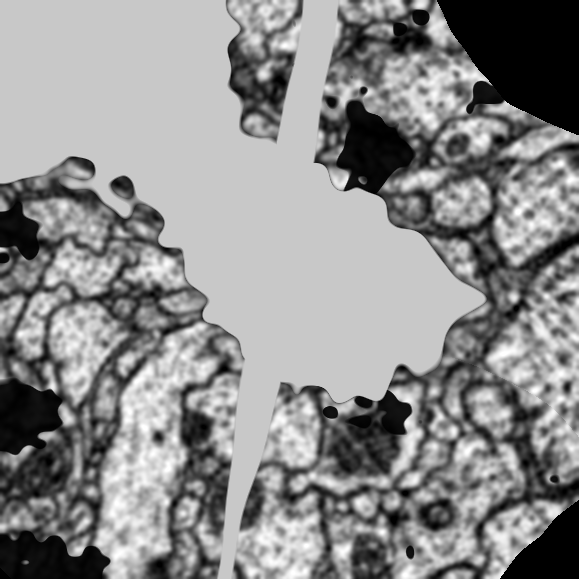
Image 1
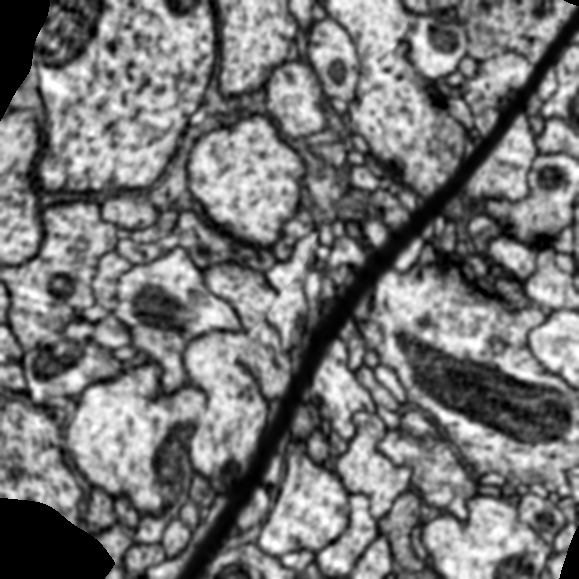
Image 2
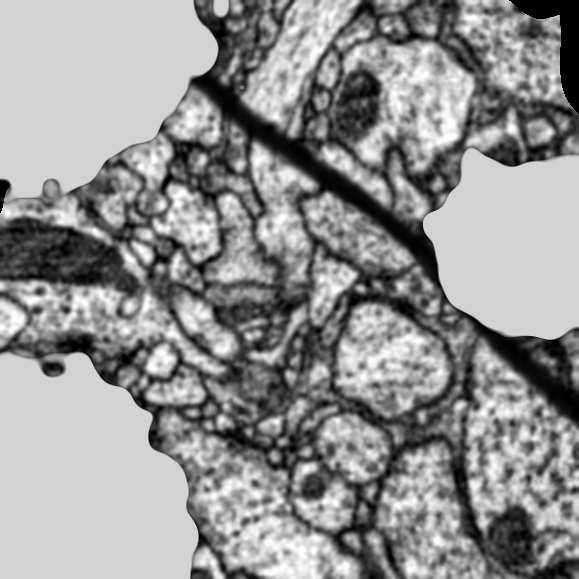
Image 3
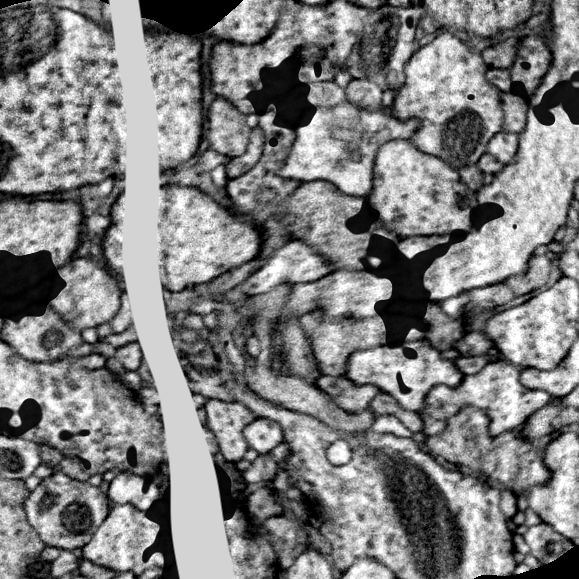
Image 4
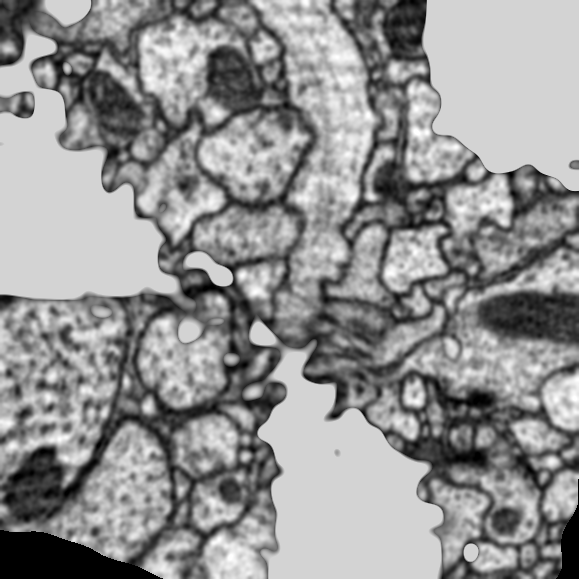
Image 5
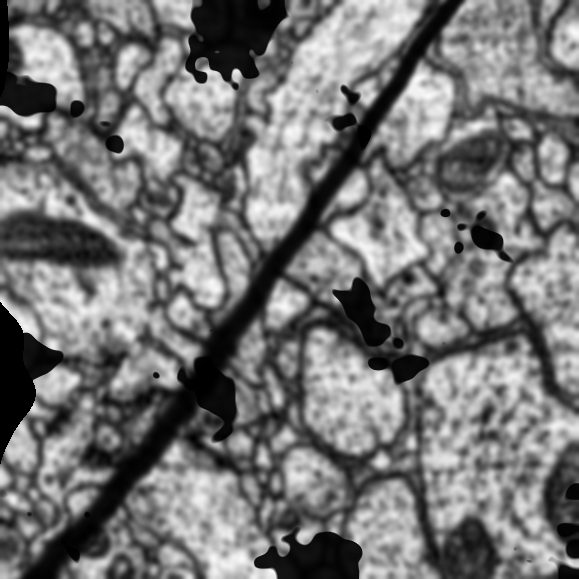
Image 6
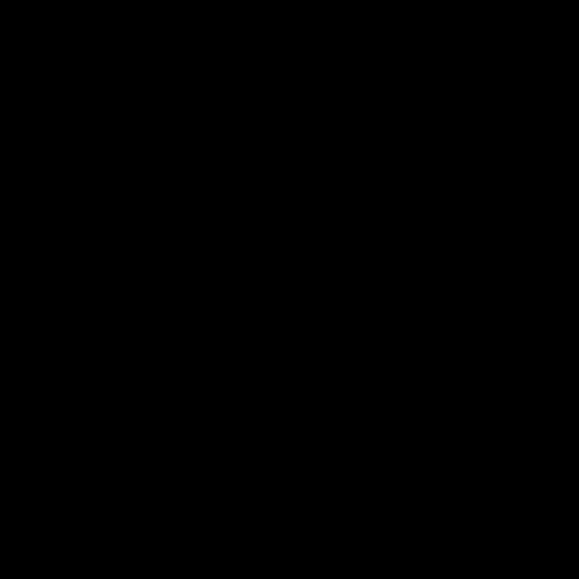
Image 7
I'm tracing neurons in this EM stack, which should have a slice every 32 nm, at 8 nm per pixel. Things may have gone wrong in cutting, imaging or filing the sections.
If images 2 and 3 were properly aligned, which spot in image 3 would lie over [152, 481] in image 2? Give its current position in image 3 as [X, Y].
[370, 64]

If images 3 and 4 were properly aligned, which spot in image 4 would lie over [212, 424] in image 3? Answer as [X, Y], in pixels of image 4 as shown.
[152, 407]

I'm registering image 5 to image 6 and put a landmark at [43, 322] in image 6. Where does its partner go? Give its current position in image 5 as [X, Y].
[541, 385]

